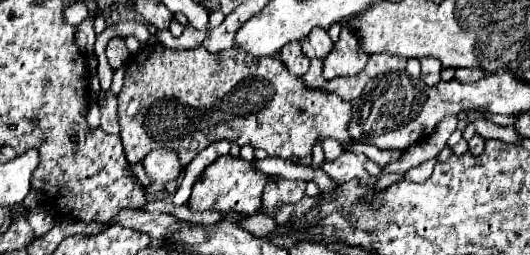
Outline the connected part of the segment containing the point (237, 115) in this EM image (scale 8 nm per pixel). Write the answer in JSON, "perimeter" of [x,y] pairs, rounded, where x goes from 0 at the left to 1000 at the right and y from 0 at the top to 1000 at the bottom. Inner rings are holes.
{"perimeter":[[[275,173],[260,212],[242,220],[234,345],[223,376],[226,533],[245,643],[268,635],[275,604],[294,580],[317,580],[328,588],[340,612],[343,651],[351,651],[377,588],[411,549],[445,549],[453,573],[475,565],[479,580],[498,580],[506,612],[570,620],[589,596],[589,573],[600,549],[630,541],[638,557],[657,557],[660,447],[660,400],[566,329],[566,306],[551,298],[525,220],[506,220],[502,235],[487,235],[487,251],[472,251],[472,235],[457,235],[442,188],[400,212],[381,180],[325,196],[306,173]]]}

